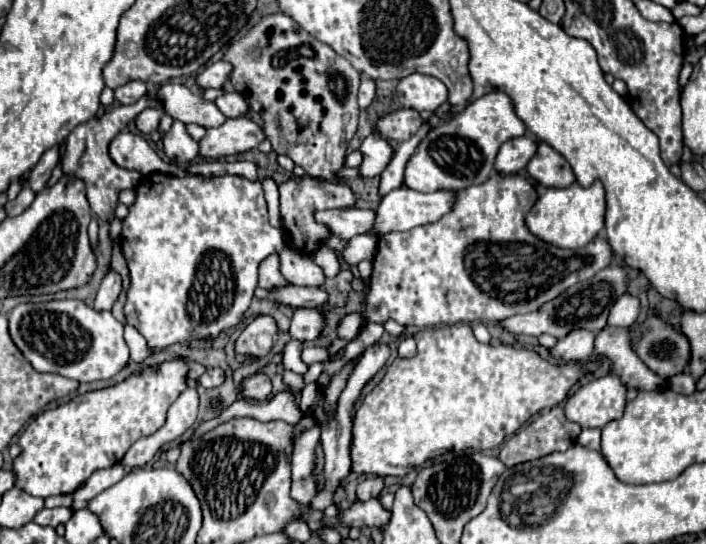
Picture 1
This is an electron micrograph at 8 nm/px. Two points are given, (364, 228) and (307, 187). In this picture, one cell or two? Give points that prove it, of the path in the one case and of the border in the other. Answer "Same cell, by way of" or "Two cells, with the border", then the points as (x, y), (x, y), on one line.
Two cells, with the border (331, 235), (330, 230), (326, 226), (319, 225), (315, 221), (315, 213), (329, 209), (355, 207)

